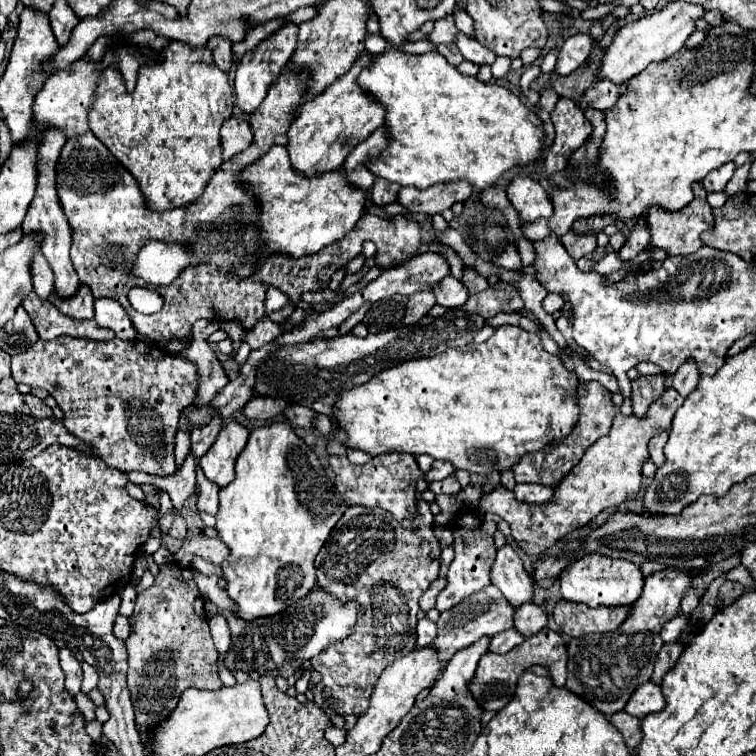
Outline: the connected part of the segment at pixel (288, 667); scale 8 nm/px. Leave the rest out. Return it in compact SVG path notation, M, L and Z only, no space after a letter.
M315 587L307 597L279 615L259 617L253 621L229 617L231 649L225 653L223 665L233 671L247 671L259 675L291 677L301 663L325 651L331 643L347 639L359 619L359 603L355 599L341 601L329 591Z

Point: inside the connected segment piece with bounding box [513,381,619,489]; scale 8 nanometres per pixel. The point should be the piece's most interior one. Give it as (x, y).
(597, 408)

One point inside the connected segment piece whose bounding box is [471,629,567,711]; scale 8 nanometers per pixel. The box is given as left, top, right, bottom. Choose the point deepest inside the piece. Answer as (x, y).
(495, 679)

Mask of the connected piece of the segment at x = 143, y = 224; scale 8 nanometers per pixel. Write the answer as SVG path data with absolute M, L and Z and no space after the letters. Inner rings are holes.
M283 67L281 75L275 79L275 83L269 87L267 97L263 99L263 103L257 107L255 115L251 113L251 129L253 129L253 143L249 145L247 151L235 155L235 159L223 161L223 165L219 167L219 171L215 171L215 175L211 177L211 181L205 187L205 193L183 207L175 207L171 211L153 211L149 209L147 201L143 199L143 193L139 191L139 183L137 179L111 155L111 151L89 131L87 135L83 135L83 139L69 139L61 151L61 157L57 161L57 193L59 193L59 201L63 205L63 211L67 215L67 221L73 229L73 245L71 245L71 261L75 265L75 271L81 279L81 283L89 285L93 291L93 297L109 297L115 299L123 305L123 309L129 313L135 329L139 331L139 335L145 335L153 341L161 341L161 343L169 343L171 339L179 339L185 345L191 345L191 327L197 319L217 319L217 321L239 321L247 331L251 331L255 327L255 323L259 319L265 317L263 311L263 291L269 285L279 287L281 291L289 293L291 303L289 303L289 311L295 311L295 307L301 303L301 295L307 291L323 291L329 287L331 275L337 269L343 269L351 259L355 259L357 255L361 255L361 243L365 239L365 235L351 231L351 235L345 235L343 239L339 239L339 243L333 243L331 249L327 249L327 257L325 251L323 255L313 255L313 257L291 257L291 255L281 255L275 253L271 257L263 257L257 265L257 271L253 275L249 275L247 279L237 279L235 275L231 275L231 261L239 261L247 255L259 255L265 249L265 241L259 237L261 235L261 227L259 227L259 217L261 217L261 205L257 201L257 197L251 193L251 185L243 183L239 177L243 173L243 169L249 163L255 163L259 157L263 157L275 143L287 143L287 131L291 127L291 123L297 117L297 109L303 103L303 97L309 89L309 81L311 75L305 69L289 69ZM151 239L159 239L165 243L177 243L183 245L193 257L197 255L197 259L201 261L199 265L189 265L181 271L181 275L167 287L159 287L159 293L165 299L165 305L159 313L155 315L143 315L139 311L135 311L129 301L127 301L127 291L131 287L147 287L147 283L143 283L143 279L133 277L131 275L131 267L135 263L135 257L139 253L139 249L151 241Z

